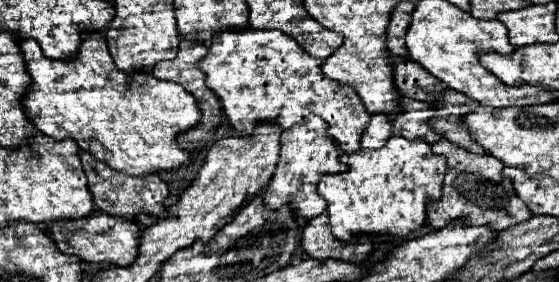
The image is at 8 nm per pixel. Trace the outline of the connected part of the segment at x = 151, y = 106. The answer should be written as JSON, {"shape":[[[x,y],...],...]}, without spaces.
{"shape":[[[84,29],[82,43],[74,59],[48,59],[42,55],[42,49],[34,39],[18,39],[18,45],[26,61],[26,71],[32,79],[30,87],[24,93],[22,107],[34,127],[42,133],[54,139],[72,137],[82,151],[92,153],[98,161],[104,161],[112,169],[128,175],[156,173],[160,169],[178,169],[190,157],[188,151],[178,147],[176,137],[178,133],[194,127],[200,121],[200,109],[196,105],[196,99],[180,85],[162,83],[148,73],[136,73],[134,77],[130,77],[128,85],[128,75],[116,69],[108,53],[104,33]]]}

